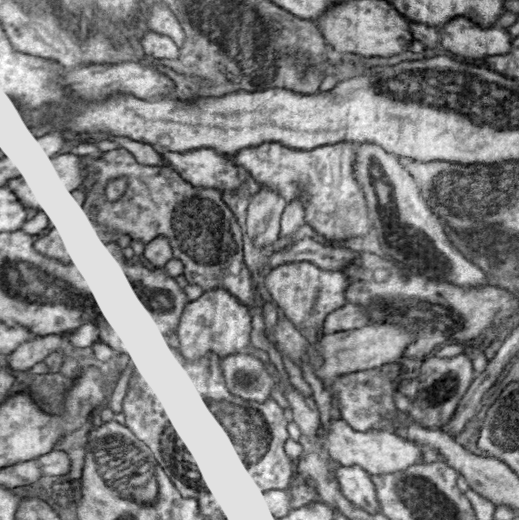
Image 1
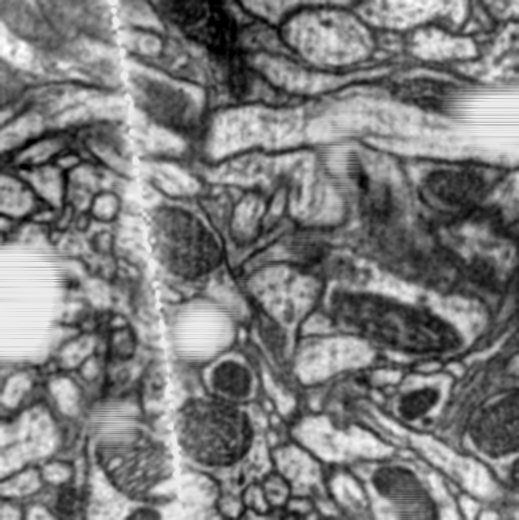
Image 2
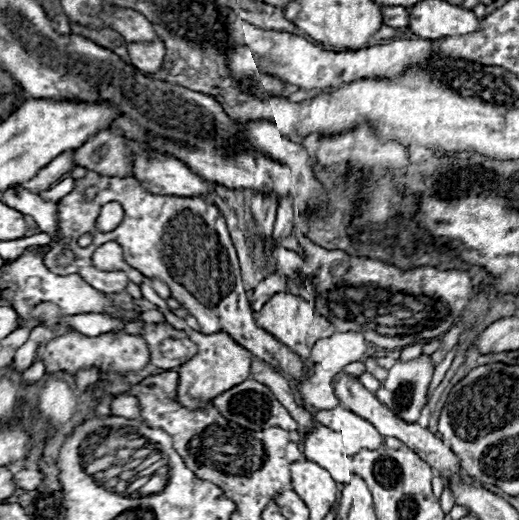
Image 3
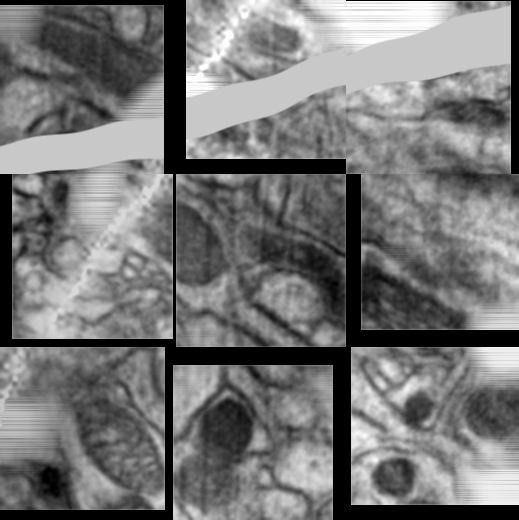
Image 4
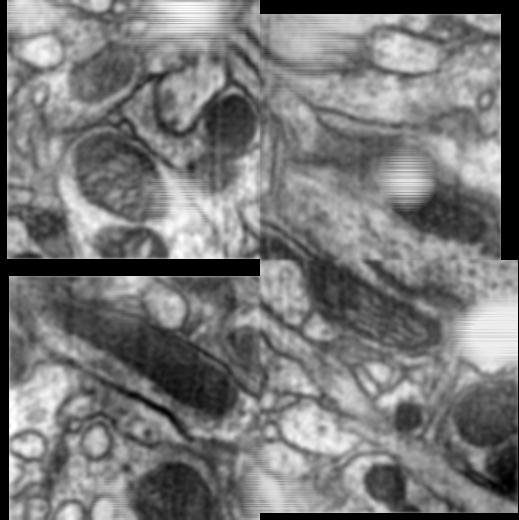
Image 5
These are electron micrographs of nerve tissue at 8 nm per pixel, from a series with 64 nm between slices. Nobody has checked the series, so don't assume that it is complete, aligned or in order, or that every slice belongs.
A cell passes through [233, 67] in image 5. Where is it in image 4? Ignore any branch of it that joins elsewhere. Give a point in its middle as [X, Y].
[237, 373]

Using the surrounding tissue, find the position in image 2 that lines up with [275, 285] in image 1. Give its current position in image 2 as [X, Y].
[258, 289]

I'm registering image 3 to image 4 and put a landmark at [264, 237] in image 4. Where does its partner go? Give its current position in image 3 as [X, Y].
[261, 251]

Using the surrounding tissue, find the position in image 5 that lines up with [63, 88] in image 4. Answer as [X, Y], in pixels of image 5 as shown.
[92, 372]

